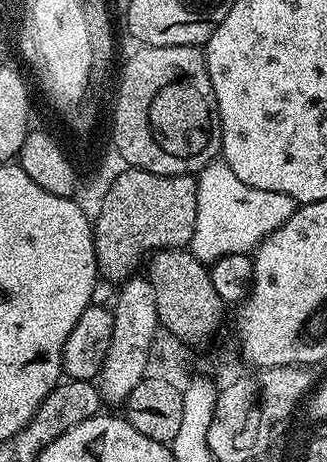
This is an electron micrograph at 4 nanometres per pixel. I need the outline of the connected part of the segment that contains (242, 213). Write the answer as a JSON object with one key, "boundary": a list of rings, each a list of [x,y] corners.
{"boundary":[[[218,159],[204,165],[197,179],[197,218],[195,232],[191,242],[191,252],[204,263],[218,261],[223,255],[236,253],[252,254],[299,207],[291,195],[279,191],[263,191],[251,187],[231,171],[224,159]]]}

